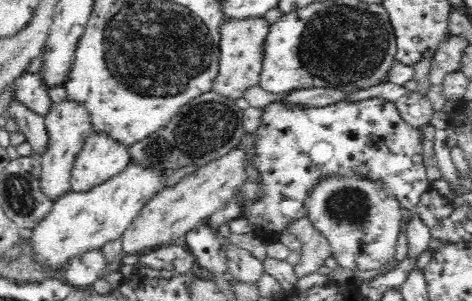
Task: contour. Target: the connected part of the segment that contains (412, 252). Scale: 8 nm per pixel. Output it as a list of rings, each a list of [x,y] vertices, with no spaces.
[[[411,210],[406,216],[406,237],[408,238],[408,257],[398,263],[398,270],[409,274],[415,269],[417,258],[423,251],[428,250],[432,235],[426,223],[420,218],[420,214]]]

